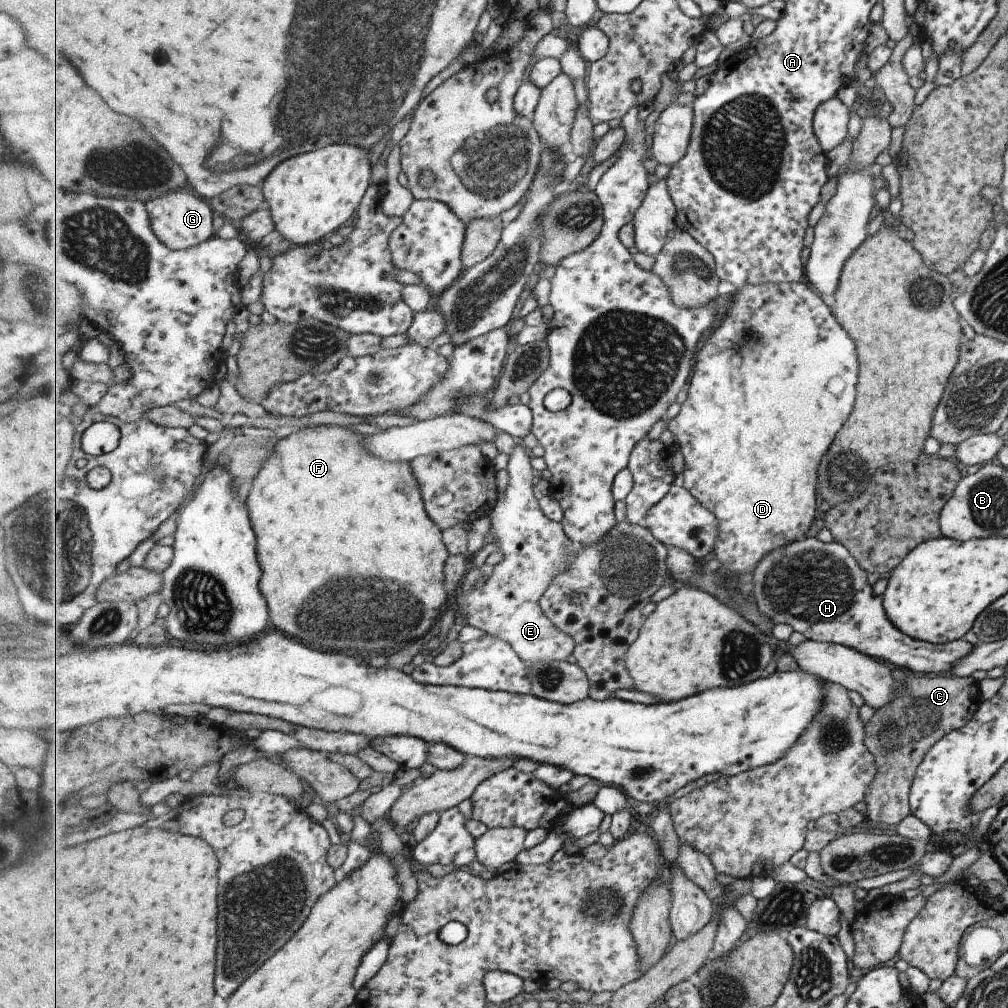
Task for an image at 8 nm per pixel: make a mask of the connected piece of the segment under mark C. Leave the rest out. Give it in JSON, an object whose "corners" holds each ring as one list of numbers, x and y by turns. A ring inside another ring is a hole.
{"corners":[[918,676,909,678,904,683,904,690,894,698,891,704,875,710,874,716,866,723,870,725,871,750,874,758,878,758,878,778,874,778,874,790,870,790,870,798,866,798,866,810,862,812,864,820,898,826,910,812,909,794,916,774,916,769,924,760,929,748,943,736,953,730,962,728,974,716,982,703,979,682,974,678,959,676]]}

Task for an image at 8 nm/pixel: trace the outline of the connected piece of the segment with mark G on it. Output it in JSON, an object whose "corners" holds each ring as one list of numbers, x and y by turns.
{"corners":[[191,188,171,192,171,194,150,201,147,205,158,238,161,238,162,242,170,246,172,250,187,251,193,246,209,241,216,235,214,220,218,212,213,209,211,202,203,199]]}

